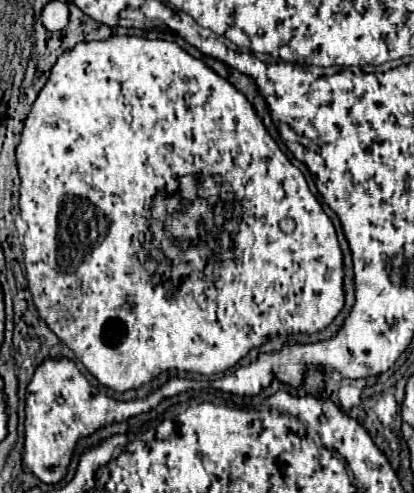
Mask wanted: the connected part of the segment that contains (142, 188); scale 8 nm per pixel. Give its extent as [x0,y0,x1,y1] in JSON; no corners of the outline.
[17,35,343,391]

